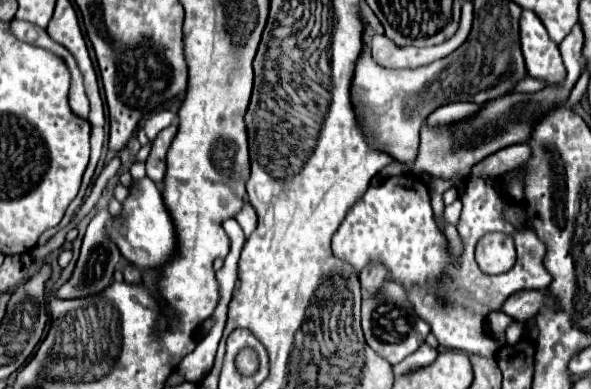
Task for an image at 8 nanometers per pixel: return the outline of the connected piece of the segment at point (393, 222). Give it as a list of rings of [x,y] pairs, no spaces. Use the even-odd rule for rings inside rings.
[[[410,172],[390,176],[382,184],[370,186],[336,230],[332,250],[336,258],[350,264],[356,274],[374,262],[384,264],[388,280],[404,288],[410,306],[430,324],[432,334],[444,350],[494,358],[496,350],[500,350],[500,342],[486,332],[486,320],[492,312],[500,312],[500,306],[510,294],[528,288],[546,290],[546,286],[552,284],[552,276],[542,264],[546,246],[532,230],[530,220],[520,228],[508,224],[504,218],[506,200],[492,180],[470,178],[470,192],[466,192],[462,200],[464,208],[456,228],[464,250],[458,258],[452,254],[448,238],[442,236],[436,226],[428,186],[420,176]],[[488,232],[510,234],[518,252],[516,266],[498,276],[484,274],[474,260],[474,248]]]

